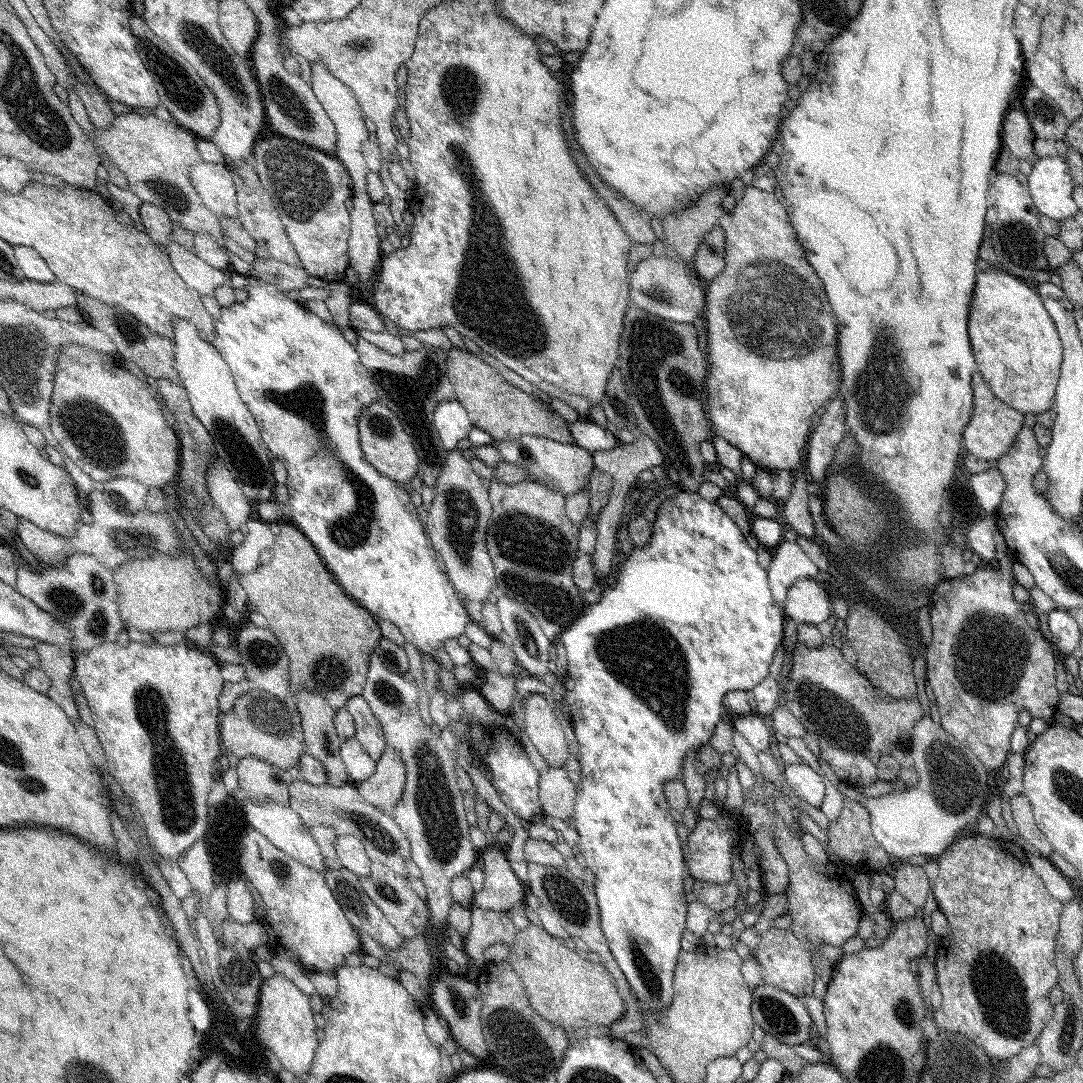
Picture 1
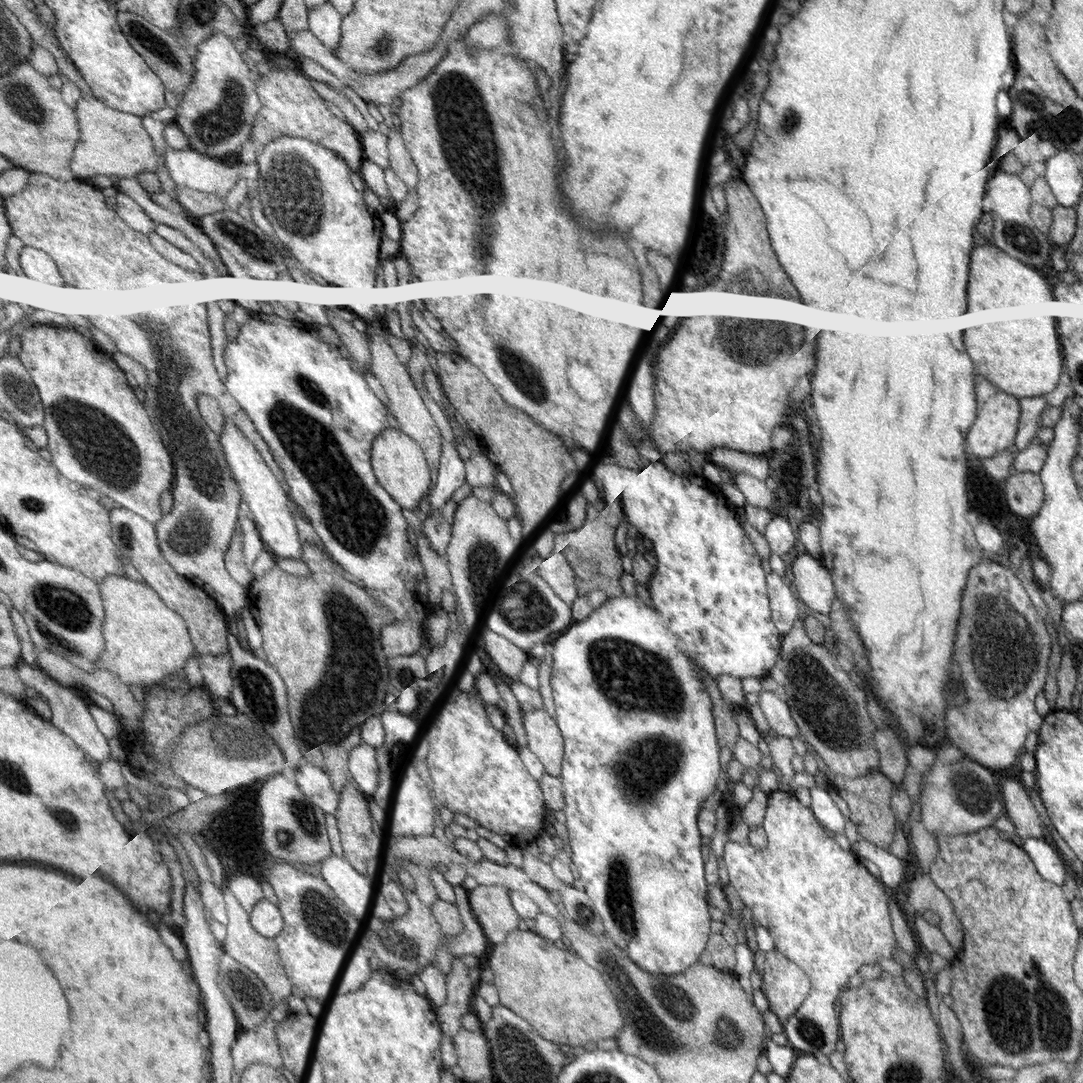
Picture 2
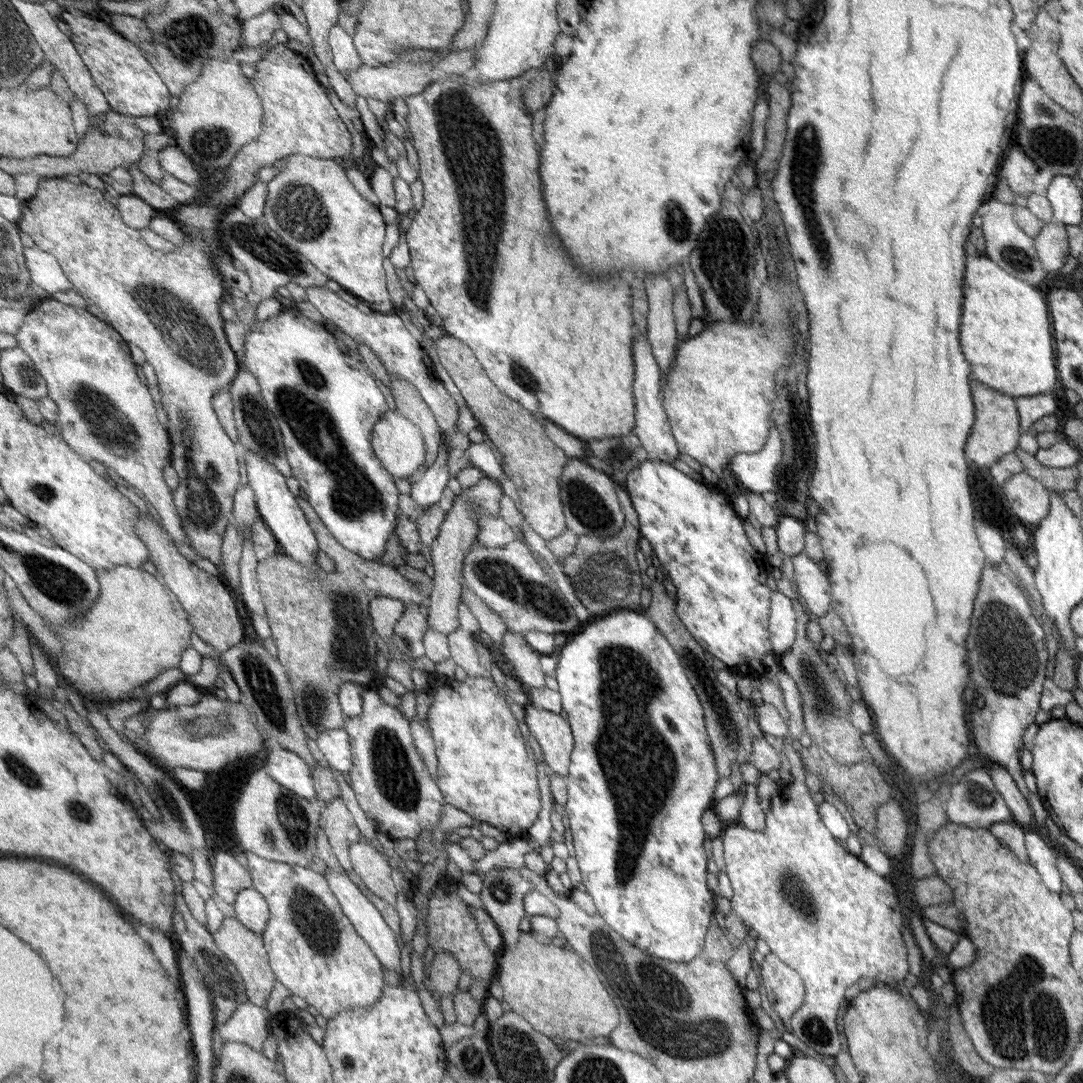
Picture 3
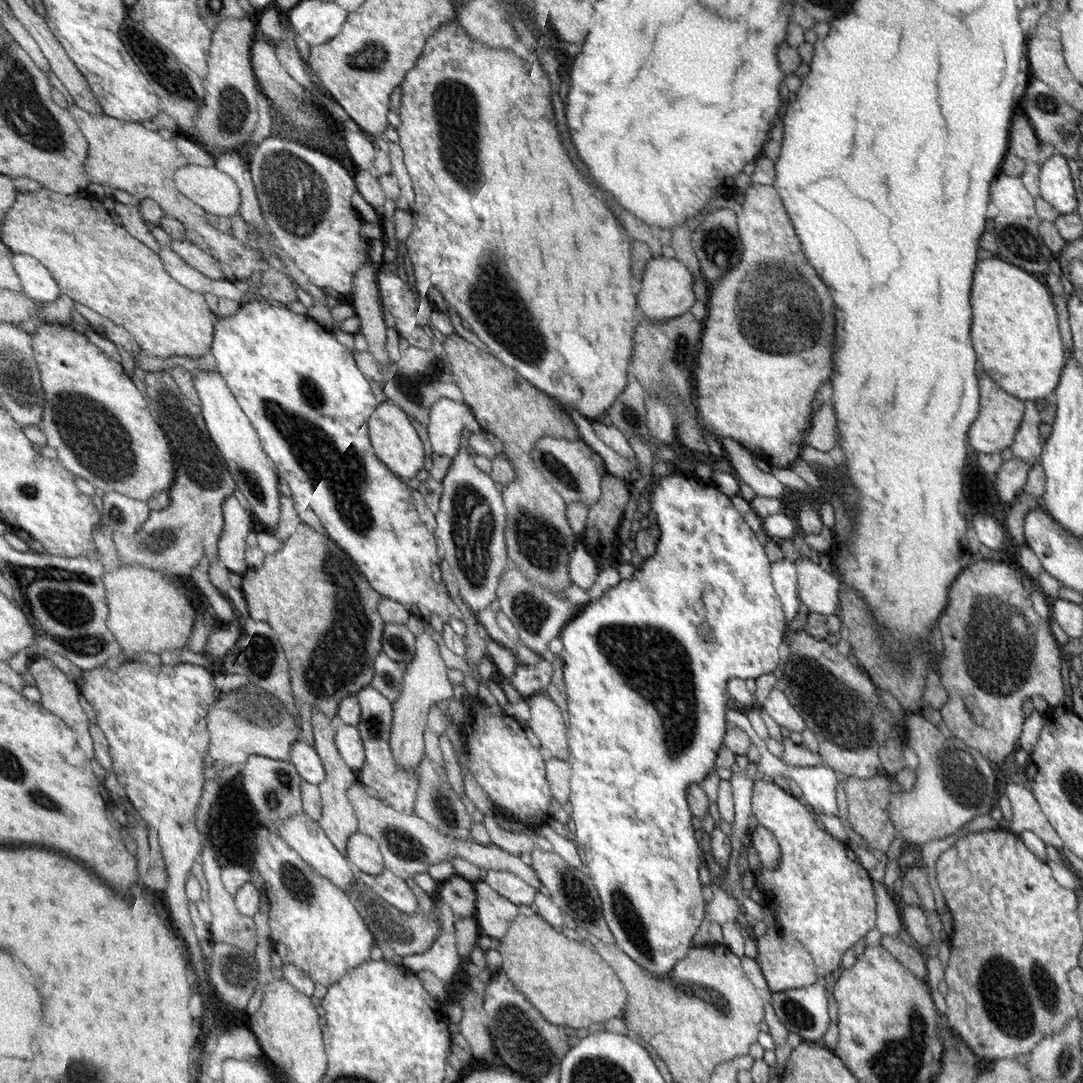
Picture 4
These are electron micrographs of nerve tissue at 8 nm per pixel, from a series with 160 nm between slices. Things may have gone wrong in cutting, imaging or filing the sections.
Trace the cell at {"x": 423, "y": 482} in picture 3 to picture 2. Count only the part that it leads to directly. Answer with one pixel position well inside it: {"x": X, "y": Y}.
{"x": 453, "y": 472}

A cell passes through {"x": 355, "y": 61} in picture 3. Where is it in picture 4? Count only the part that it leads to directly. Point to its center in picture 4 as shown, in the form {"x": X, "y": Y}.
{"x": 318, "y": 23}

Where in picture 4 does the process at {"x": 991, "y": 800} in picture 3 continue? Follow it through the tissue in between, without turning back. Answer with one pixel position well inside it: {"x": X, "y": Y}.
{"x": 954, "y": 783}

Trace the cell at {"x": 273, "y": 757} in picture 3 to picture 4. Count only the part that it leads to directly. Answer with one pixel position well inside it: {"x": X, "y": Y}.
{"x": 309, "y": 761}

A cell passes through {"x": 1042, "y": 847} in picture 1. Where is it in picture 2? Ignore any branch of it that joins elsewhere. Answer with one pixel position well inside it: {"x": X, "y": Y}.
{"x": 1018, "y": 808}

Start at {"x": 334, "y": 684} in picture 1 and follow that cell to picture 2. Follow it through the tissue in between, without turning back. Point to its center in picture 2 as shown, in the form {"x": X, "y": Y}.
{"x": 322, "y": 636}

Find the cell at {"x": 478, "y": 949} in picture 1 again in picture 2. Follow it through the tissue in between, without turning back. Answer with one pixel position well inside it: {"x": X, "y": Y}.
{"x": 491, "y": 904}

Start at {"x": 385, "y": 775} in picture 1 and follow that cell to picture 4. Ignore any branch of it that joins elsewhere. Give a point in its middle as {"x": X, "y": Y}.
{"x": 426, "y": 682}

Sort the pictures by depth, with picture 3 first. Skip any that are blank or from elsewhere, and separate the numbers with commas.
3, 2, 4, 1

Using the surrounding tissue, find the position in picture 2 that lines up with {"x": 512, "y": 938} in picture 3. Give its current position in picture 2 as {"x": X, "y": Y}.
{"x": 511, "y": 942}

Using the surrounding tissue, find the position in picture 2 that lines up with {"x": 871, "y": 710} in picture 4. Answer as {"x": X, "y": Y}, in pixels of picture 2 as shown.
{"x": 869, "y": 716}

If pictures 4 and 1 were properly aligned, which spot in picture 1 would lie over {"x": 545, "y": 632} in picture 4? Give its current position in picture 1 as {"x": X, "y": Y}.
{"x": 541, "y": 640}

